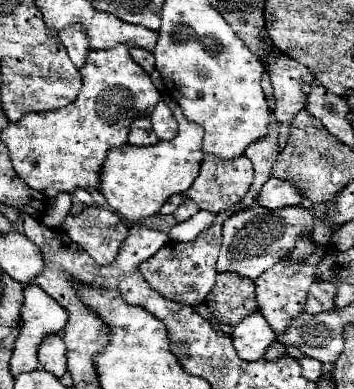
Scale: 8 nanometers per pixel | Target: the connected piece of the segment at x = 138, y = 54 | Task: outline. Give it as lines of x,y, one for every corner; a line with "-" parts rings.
132,47
132,49
130,49
130,57
132,57
146,73
152,73
152,71
154,71
154,55
152,55
150,51

